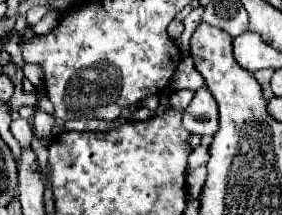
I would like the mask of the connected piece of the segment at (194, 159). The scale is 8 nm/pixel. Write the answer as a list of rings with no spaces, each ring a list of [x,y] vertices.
[[[199,145],[191,151],[189,155],[189,161],[187,161],[187,173],[191,173],[193,169],[201,167],[207,163],[207,145]]]

